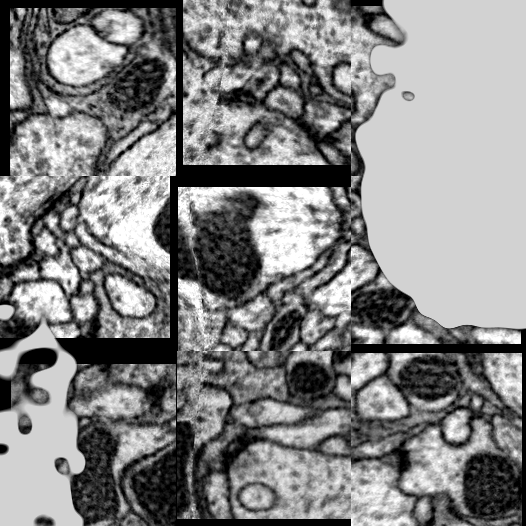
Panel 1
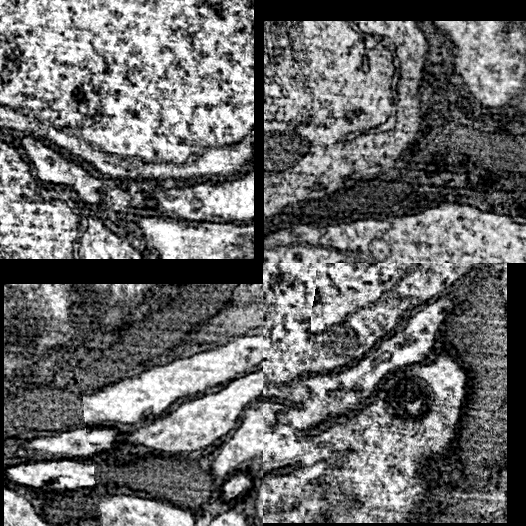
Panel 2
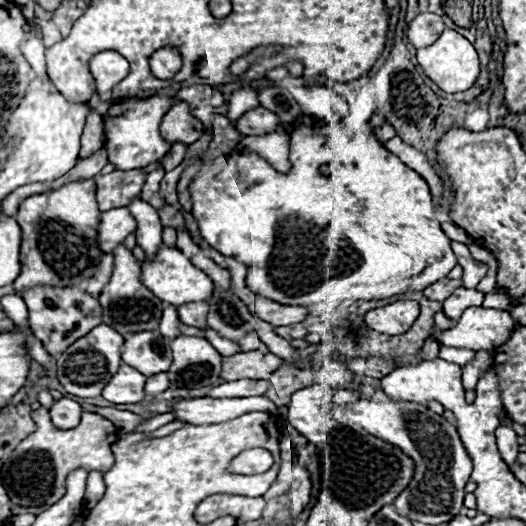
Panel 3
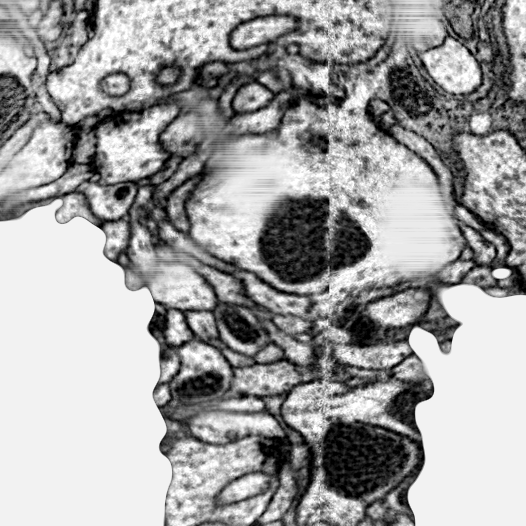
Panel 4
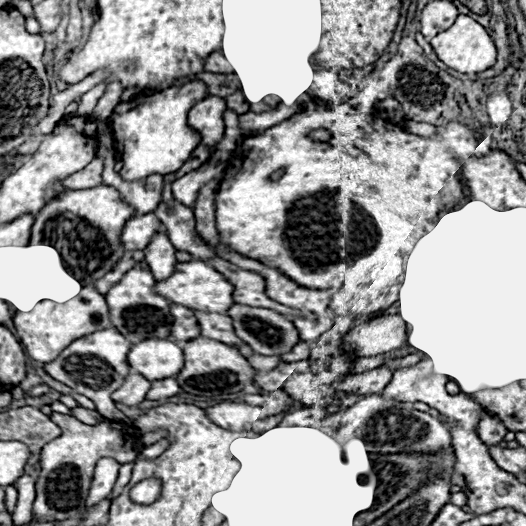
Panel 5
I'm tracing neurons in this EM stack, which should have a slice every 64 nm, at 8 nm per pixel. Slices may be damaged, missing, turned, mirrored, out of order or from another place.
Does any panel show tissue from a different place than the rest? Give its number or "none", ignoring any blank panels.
2

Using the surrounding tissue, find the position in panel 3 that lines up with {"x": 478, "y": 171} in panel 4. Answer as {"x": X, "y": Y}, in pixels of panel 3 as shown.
{"x": 476, "y": 182}

